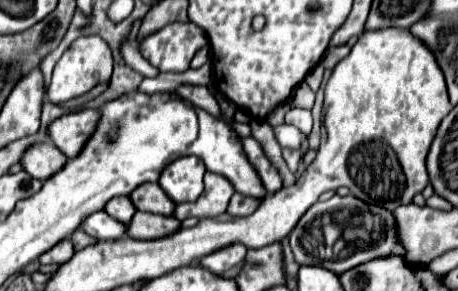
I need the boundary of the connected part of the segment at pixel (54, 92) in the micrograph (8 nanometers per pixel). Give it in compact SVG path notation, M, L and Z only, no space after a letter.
M83 34L65 50L65 54L55 64L53 78L47 88L47 100L53 104L61 104L71 98L83 96L85 92L93 90L99 82L109 80L111 72L113 72L113 58L109 44L97 34Z

